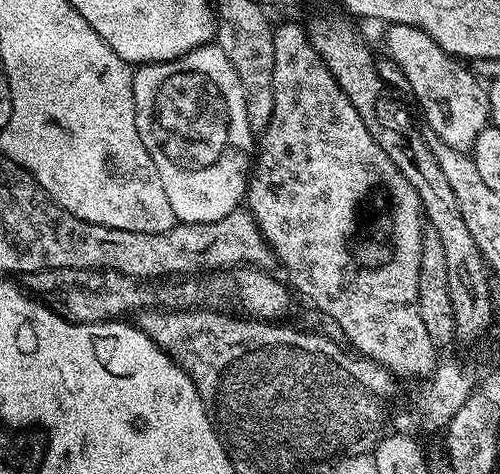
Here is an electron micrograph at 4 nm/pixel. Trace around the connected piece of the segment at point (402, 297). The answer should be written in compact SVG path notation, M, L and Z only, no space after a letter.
M283 23L275 27L275 36L273 37L273 117L269 117L269 125L262 131L257 139L257 150L253 155L253 170L249 175L249 186L245 196L246 206L249 208L251 215L255 218L255 224L258 225L259 231L265 237L265 241L275 252L278 266L287 270L285 276L286 282L290 284L296 292L300 291L317 310L323 315L328 315L337 326L343 330L343 335L348 339L346 342L364 359L371 359L377 365L381 365L392 375L400 380L415 379L411 381L419 381L424 377L430 376L437 366L437 348L433 345L433 341L429 341L429 332L425 329L425 324L421 321L421 309L419 308L419 297L417 295L417 285L419 284L419 270L421 269L421 249L423 248L423 233L425 230L425 214L423 212L423 202L421 197L417 195L417 189L413 189L413 185L409 185L409 181L405 181L405 177L401 173L401 169L397 169L397 165L393 165L393 161L389 161L389 157L385 153L385 149L381 149L381 145L377 145L377 141L373 141L373 133L369 133L369 129L365 125L365 121L361 121L361 113L357 113L357 109L353 109L353 101L349 101L349 97L345 97L345 93L341 89L341 85L337 85L337 81L333 77L333 73L329 73L329 69L325 65L325 61L317 53L317 49L311 44L311 36L299 23Z

